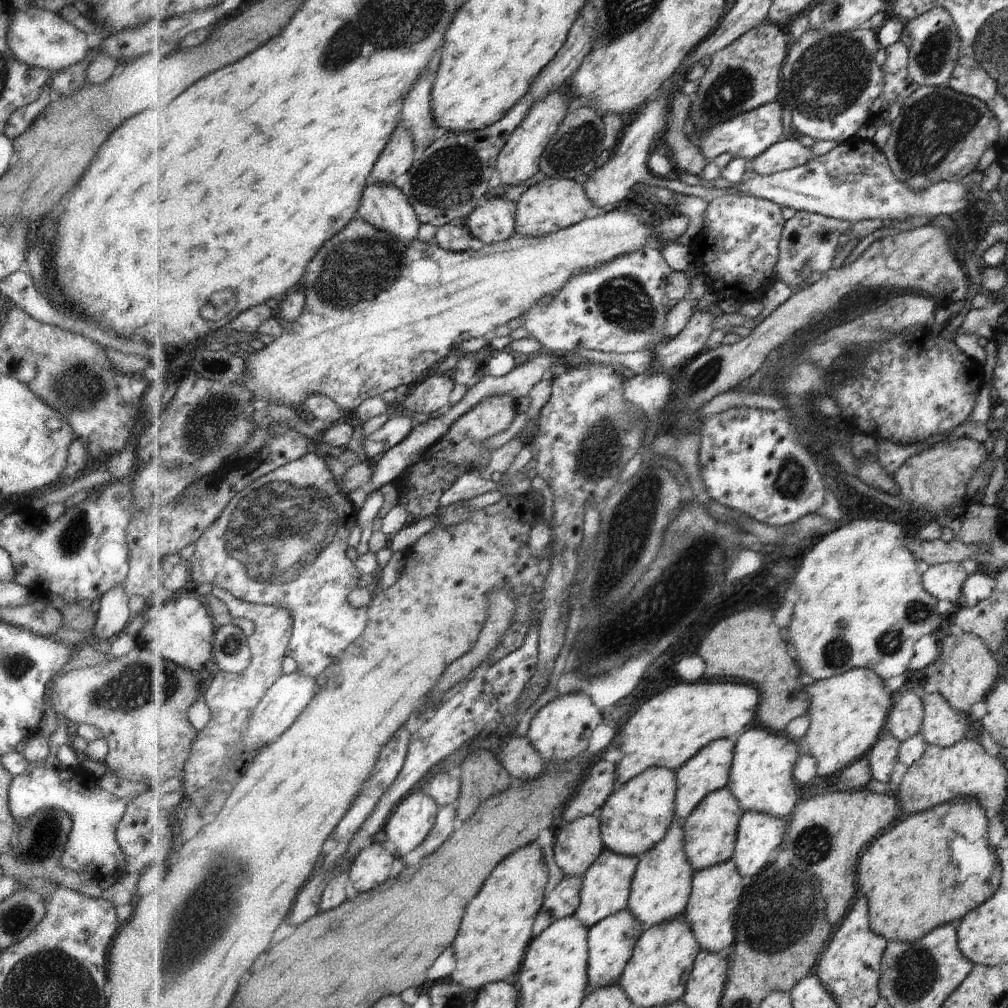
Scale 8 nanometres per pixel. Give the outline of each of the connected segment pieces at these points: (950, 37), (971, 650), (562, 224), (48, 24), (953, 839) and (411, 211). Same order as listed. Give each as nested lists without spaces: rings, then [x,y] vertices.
[[[935,7],[906,22],[910,40],[910,77],[921,87],[940,87],[949,80],[958,62],[959,43],[957,25],[943,7]]]
[[[959,632],[959,636],[947,635],[939,644],[939,657],[924,670],[927,688],[941,693],[953,708],[967,712],[973,704],[983,701],[991,686],[994,686],[997,664],[983,641],[969,633]]]
[[[547,177],[534,184],[519,199],[515,219],[517,234],[524,237],[547,236],[587,219],[588,212],[594,210],[594,202],[582,184],[574,179]]]
[[[33,5],[14,10],[6,28],[6,43],[18,61],[28,68],[40,68],[46,74],[71,66],[81,60],[90,49],[85,33],[75,29],[58,13],[35,8]]]
[[[955,797],[951,802],[945,802],[943,806],[927,810],[923,814],[909,816],[907,820],[897,824],[891,832],[875,840],[875,844],[871,844],[871,848],[863,854],[863,860],[859,864],[860,892],[867,896],[871,904],[871,928],[889,941],[915,942],[931,934],[941,924],[947,922],[955,924],[955,920],[959,922],[969,911],[973,911],[989,899],[1001,882],[1001,868],[996,852],[993,852],[993,848],[987,844],[985,832],[987,820],[977,800]]]
[[[369,182],[357,214],[404,243],[419,238],[422,222],[411,200],[395,184]]]

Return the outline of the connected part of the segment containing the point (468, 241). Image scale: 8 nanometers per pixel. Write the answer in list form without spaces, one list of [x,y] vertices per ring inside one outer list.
[[[449,223],[439,227],[435,234],[435,242],[453,252],[481,250],[486,242],[472,234],[466,223]]]

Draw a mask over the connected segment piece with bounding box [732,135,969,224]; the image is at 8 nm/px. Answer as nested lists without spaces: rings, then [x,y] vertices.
[[[855,135],[849,141],[839,143],[835,150],[819,155],[806,165],[769,176],[750,174],[739,185],[734,185],[732,189],[744,192],[747,195],[755,195],[762,199],[775,201],[782,206],[794,208],[796,211],[819,213],[836,219],[848,220],[853,224],[859,222],[859,220],[875,220],[875,218],[884,223],[895,219],[904,220],[911,216],[941,216],[941,214],[959,212],[959,210],[966,208],[965,195],[969,192],[959,182],[947,181],[934,184],[929,189],[914,191],[908,185],[896,179],[889,159],[881,150],[875,147],[872,142],[859,138],[858,135]]]

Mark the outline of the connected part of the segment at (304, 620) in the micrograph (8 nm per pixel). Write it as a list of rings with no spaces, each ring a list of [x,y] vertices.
[[[312,450],[305,456],[302,456],[296,461],[287,463],[279,467],[273,472],[263,475],[255,481],[252,481],[245,489],[239,491],[228,504],[228,508],[220,516],[219,520],[215,522],[204,534],[204,536],[196,542],[196,551],[189,561],[189,568],[191,570],[191,581],[196,587],[207,588],[215,586],[228,590],[235,598],[239,600],[255,603],[256,605],[278,605],[280,609],[287,609],[290,615],[294,618],[294,631],[291,637],[291,644],[287,649],[287,654],[297,662],[298,669],[307,676],[317,678],[324,674],[324,672],[340,658],[342,652],[345,652],[355,640],[366,631],[369,624],[369,608],[368,606],[353,608],[349,602],[349,594],[359,588],[359,574],[357,566],[353,564],[353,555],[349,547],[349,536],[351,536],[351,526],[356,522],[357,510],[349,501],[349,497],[345,493],[339,492],[339,486],[335,482],[334,472],[330,469],[330,465],[326,463],[324,458]]]

